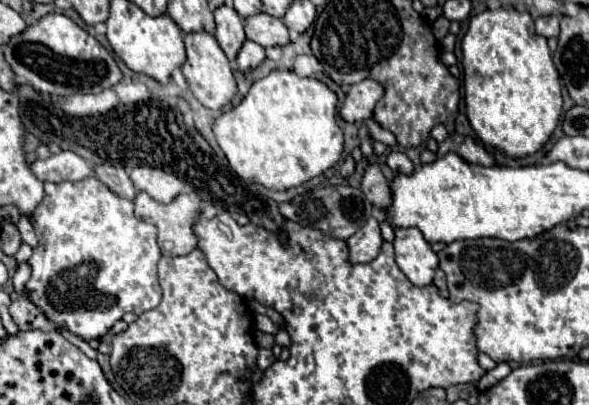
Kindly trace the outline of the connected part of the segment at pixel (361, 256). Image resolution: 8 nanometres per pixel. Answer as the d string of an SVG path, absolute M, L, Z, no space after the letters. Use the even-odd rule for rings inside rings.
M367 219L367 223L347 239L349 245L349 261L353 265L357 263L371 263L379 249L381 249L381 233L379 233L379 223L377 219Z

